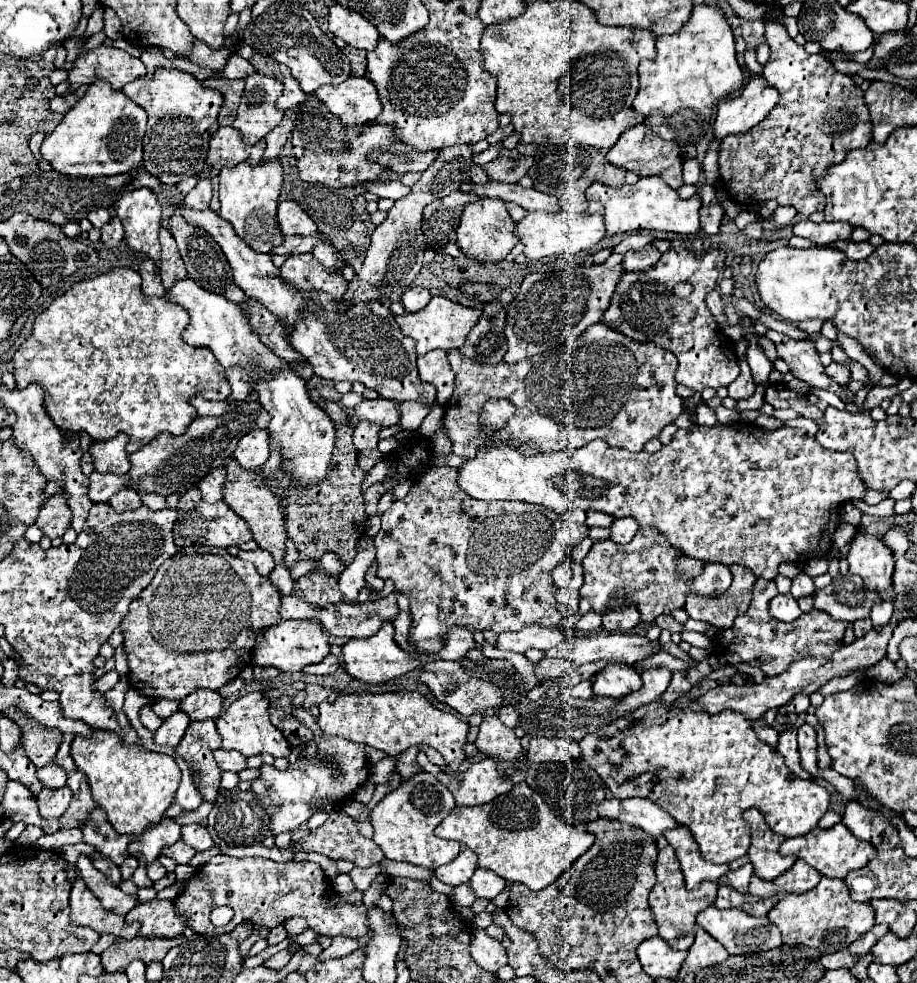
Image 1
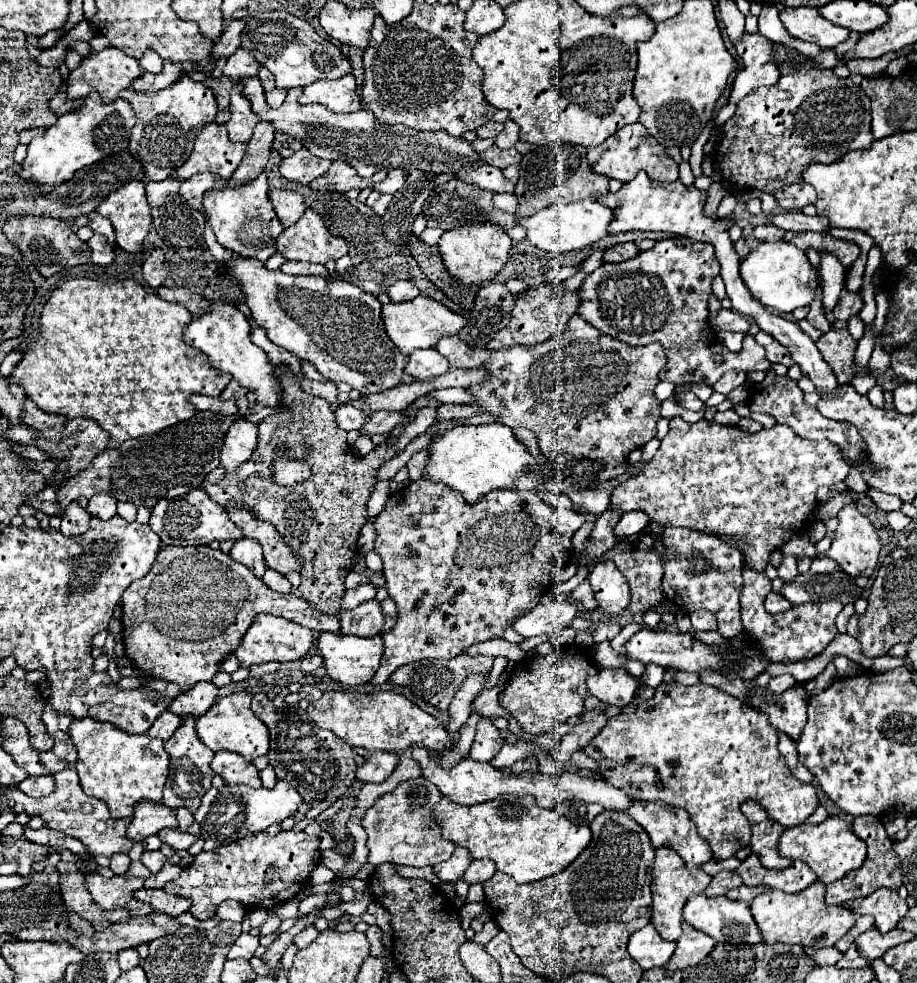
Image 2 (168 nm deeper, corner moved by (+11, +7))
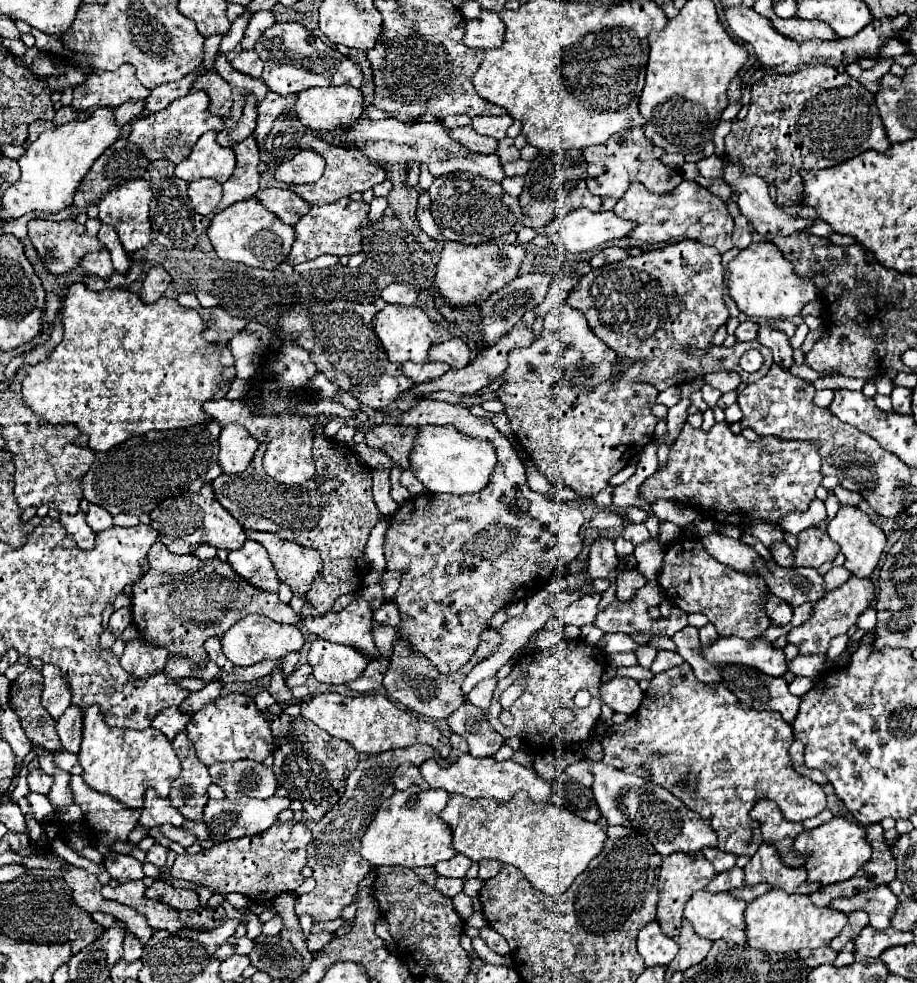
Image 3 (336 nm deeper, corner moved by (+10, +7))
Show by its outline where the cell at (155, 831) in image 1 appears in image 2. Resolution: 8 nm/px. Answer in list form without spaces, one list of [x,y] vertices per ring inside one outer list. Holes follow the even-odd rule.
[[[139,802],[135,804],[127,838],[133,842],[143,842],[147,836],[157,834],[163,828],[177,828],[175,812],[157,802]]]

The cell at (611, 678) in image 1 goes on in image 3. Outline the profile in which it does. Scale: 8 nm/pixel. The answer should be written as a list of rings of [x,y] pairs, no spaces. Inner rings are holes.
[[[618,676],[618,678],[600,686],[600,696],[614,712],[634,714],[640,708],[644,692],[640,690],[636,680]]]

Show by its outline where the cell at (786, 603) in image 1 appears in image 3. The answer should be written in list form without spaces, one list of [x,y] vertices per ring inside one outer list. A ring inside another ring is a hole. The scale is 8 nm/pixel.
[[[772,596],[766,604],[768,610],[768,618],[772,620],[774,626],[786,626],[792,620],[792,608],[788,608],[788,604],[776,596]]]

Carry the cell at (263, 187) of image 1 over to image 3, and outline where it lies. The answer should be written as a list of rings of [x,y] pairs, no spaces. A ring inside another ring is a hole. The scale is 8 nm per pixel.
[[[256,198],[236,202],[230,208],[214,214],[208,228],[208,236],[218,258],[266,270],[276,270],[282,262],[286,262],[292,242],[296,240],[294,228],[280,222],[272,212],[260,206]]]

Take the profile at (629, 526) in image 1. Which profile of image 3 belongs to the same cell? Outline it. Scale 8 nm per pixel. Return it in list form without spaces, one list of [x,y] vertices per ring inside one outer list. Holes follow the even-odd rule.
[[[626,524],[624,526],[624,534],[622,534],[626,540],[630,540],[634,546],[642,544],[642,542],[648,542],[652,538],[652,534],[646,530],[644,524]]]

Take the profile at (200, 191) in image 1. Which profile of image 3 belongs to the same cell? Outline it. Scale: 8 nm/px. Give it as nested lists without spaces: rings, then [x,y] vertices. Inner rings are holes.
[[[200,178],[188,184],[188,196],[194,202],[194,210],[202,216],[208,216],[208,212],[212,212],[222,198],[222,186],[216,180]]]

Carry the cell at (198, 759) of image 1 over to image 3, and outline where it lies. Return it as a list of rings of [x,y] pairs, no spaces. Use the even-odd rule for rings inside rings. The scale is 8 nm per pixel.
[[[180,732],[172,740],[172,746],[182,762],[182,772],[174,780],[172,792],[168,798],[170,798],[172,806],[178,808],[186,820],[202,822],[202,812],[208,802],[206,788],[212,784],[208,766],[200,764],[200,760],[196,758],[196,752],[194,752],[192,742],[188,740],[186,732]]]

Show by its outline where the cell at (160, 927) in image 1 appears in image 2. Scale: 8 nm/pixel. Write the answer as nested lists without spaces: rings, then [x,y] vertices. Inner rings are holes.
[[[137,890],[133,894],[135,900],[141,900],[145,904],[149,904],[153,908],[153,912],[163,912],[167,916],[179,916],[181,912],[187,912],[189,906],[191,906],[191,900],[187,898],[181,898],[181,896],[171,896],[171,894],[165,894],[163,890]]]

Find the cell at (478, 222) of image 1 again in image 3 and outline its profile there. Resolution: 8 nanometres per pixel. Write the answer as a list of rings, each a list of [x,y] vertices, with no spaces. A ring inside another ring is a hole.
[[[448,242],[442,250],[442,258],[438,262],[438,272],[434,276],[438,294],[452,308],[480,304],[518,276],[524,256],[526,256],[524,248],[516,246],[516,244],[468,246],[462,242]]]

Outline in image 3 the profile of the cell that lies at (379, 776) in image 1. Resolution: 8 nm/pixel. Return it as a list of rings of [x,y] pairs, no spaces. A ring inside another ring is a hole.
[[[402,764],[400,768],[396,768],[396,774],[394,774],[394,786],[396,790],[406,790],[408,786],[420,786],[422,790],[428,790],[430,786],[426,784],[426,780],[420,776],[420,770],[412,764]]]

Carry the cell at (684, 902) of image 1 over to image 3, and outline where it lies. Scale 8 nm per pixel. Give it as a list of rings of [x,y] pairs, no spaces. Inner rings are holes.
[[[676,852],[664,858],[662,868],[660,868],[660,878],[658,878],[658,890],[660,890],[660,900],[658,900],[658,924],[662,932],[670,938],[676,938],[680,934],[680,922],[682,922],[682,912],[686,902],[696,890],[704,890],[708,882],[716,876],[714,866],[704,858],[702,852],[696,856],[688,856],[684,852]]]

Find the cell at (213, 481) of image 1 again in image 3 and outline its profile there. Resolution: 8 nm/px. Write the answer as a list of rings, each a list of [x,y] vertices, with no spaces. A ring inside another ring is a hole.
[[[316,434],[312,447],[316,462],[314,478],[300,486],[288,486],[268,478],[262,468],[264,452],[266,444],[260,444],[252,464],[244,472],[236,476],[220,474],[212,482],[214,494],[244,530],[272,532],[282,540],[290,540],[320,552],[324,568],[308,592],[308,602],[316,614],[330,612],[338,596],[360,592],[364,576],[370,572],[364,546],[370,530],[380,520],[380,512],[372,498],[370,470],[358,462],[348,446]]]

